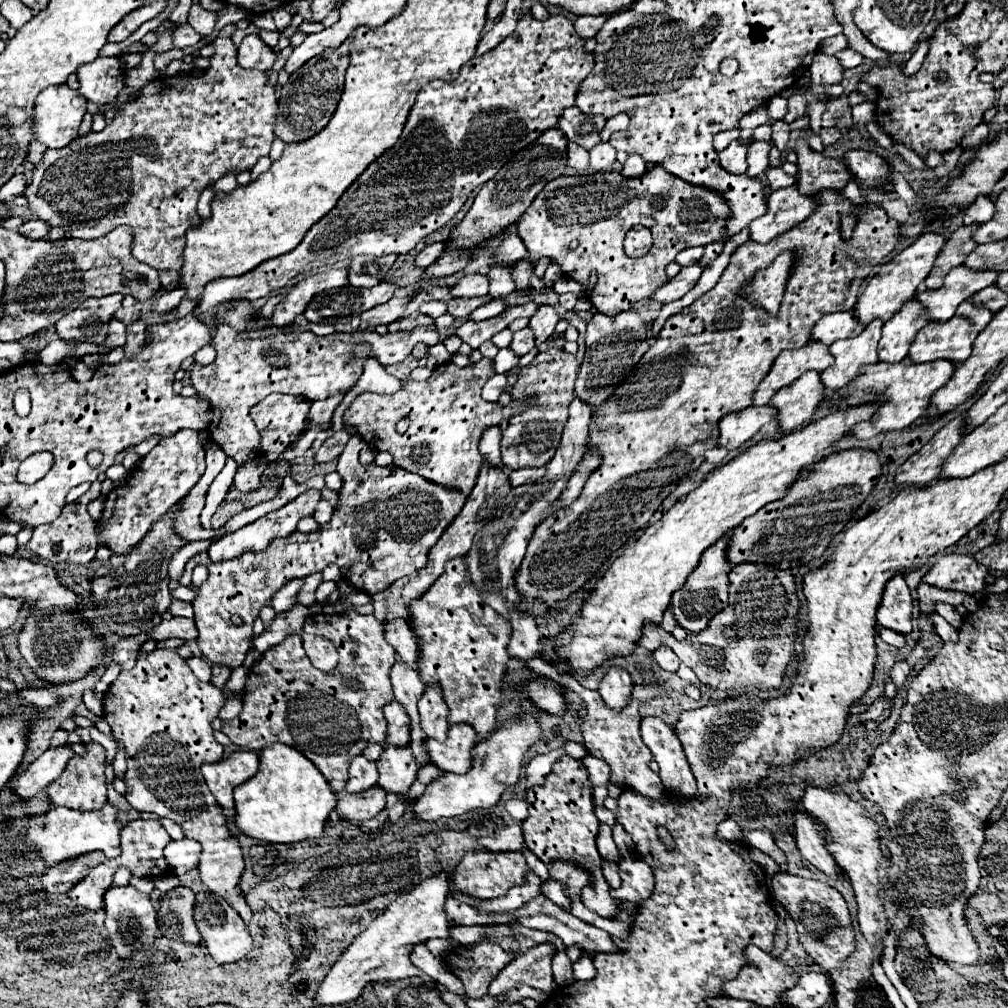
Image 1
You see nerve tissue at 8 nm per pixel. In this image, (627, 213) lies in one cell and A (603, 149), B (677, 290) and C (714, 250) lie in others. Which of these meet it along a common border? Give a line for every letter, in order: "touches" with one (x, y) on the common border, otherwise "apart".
A: touches (603, 171)
B: touches (658, 286)
C: touches (713, 242)

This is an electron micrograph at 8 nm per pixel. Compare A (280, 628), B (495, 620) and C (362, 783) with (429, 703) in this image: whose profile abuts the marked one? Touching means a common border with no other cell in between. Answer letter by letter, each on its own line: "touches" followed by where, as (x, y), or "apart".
A: apart
B: touches (442, 699)
C: apart

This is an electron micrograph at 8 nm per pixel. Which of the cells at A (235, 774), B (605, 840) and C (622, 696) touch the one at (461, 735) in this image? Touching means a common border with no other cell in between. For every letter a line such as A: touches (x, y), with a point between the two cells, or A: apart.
A: apart
B: apart
C: apart

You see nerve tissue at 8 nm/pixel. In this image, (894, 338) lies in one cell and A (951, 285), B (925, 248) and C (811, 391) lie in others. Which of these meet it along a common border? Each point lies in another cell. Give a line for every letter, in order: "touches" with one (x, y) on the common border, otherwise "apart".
A: touches (922, 307)
B: touches (899, 308)
C: apart

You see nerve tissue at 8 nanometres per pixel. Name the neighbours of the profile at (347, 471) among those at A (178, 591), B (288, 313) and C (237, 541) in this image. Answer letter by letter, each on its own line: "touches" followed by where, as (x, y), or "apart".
A: touches (196, 591)
B: apart
C: touches (255, 551)

